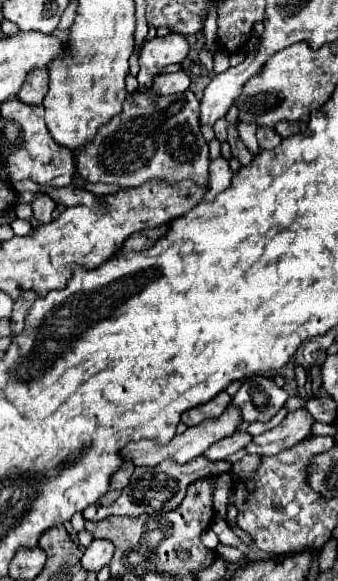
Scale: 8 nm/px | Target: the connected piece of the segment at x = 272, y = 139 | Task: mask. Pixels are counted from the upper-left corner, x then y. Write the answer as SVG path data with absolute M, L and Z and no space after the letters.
M259 126L257 128L257 142L259 142L259 148L273 150L273 148L277 148L281 144L281 136L269 126Z

